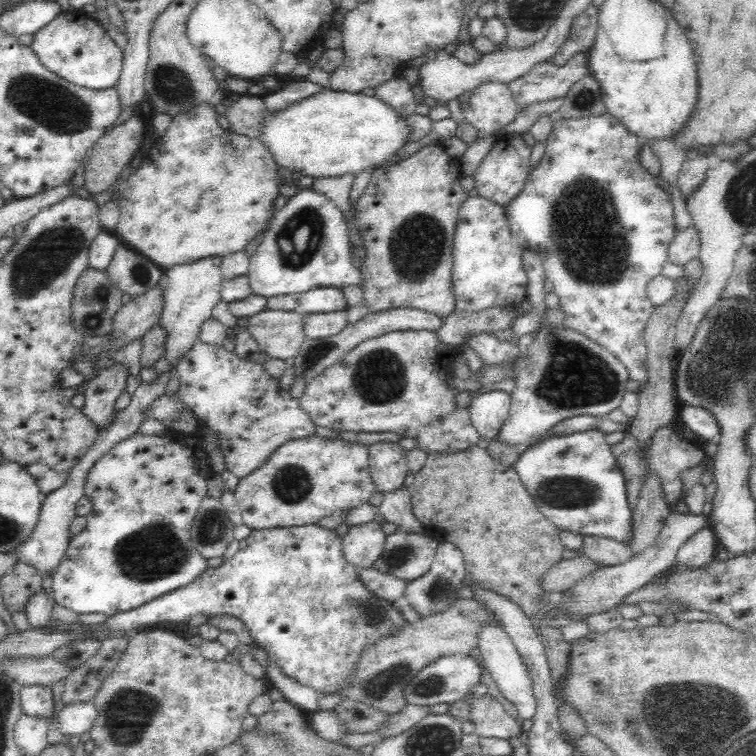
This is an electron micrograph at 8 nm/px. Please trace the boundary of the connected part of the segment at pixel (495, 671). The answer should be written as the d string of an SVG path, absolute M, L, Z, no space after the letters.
M498 624L486 625L479 637L479 650L484 659L483 666L494 679L498 692L500 692L510 704L516 707L519 718L522 718L522 720L533 720L537 708L537 700L526 665L524 661L522 661L518 649L512 643L508 634L503 630L503 627Z

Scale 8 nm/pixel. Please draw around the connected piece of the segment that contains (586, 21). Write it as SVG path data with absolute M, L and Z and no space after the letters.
M590 4L586 13L576 18L571 32L560 50L551 57L554 67L566 65L576 52L588 52L595 44L598 31L599 8Z

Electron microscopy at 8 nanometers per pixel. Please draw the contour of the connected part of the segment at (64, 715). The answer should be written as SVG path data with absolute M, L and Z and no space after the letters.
M92 701L76 702L64 708L58 708L55 721L61 734L78 734L91 729L98 717L96 705Z

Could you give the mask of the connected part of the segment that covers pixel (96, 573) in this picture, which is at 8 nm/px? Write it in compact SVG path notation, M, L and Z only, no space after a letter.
M170 430L166 436L148 436L142 433L134 434L130 438L117 444L104 454L104 458L100 458L92 470L88 472L86 482L86 495L91 502L93 510L88 514L87 524L84 530L78 535L73 536L73 540L68 546L66 555L53 577L53 598L55 604L63 606L72 612L80 614L104 614L104 616L112 616L113 614L134 610L163 594L179 589L180 586L187 585L188 582L194 581L204 570L208 568L206 560L191 544L191 527L195 520L195 515L199 510L202 499L208 495L208 480L214 474L212 465L209 464L209 459L206 457L205 450L202 447L201 436L182 433L179 431Z

